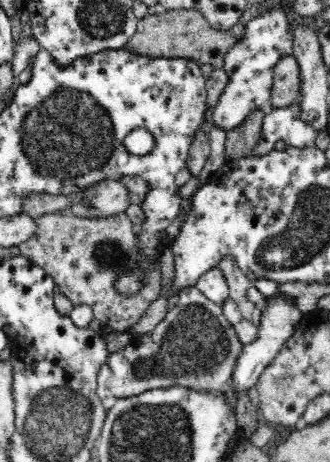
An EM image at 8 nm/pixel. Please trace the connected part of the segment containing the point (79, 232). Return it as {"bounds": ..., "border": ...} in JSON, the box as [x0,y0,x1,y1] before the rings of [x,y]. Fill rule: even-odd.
{"bounds":[18,211,162,333],"border":[[[69,211],[43,215],[34,219],[37,225],[37,234],[26,242],[18,244],[21,255],[30,259],[34,265],[46,271],[58,285],[59,292],[68,297],[72,304],[88,305],[92,309],[93,318],[99,320],[101,325],[112,328],[112,332],[126,333],[134,327],[134,324],[146,314],[150,304],[158,300],[162,294],[162,272],[159,260],[152,258],[146,262],[148,272],[145,274],[145,285],[133,295],[122,295],[114,282],[118,280],[127,269],[134,268],[139,260],[139,250],[136,247],[137,230],[128,219],[126,213],[114,214],[110,217],[77,218]]]}

